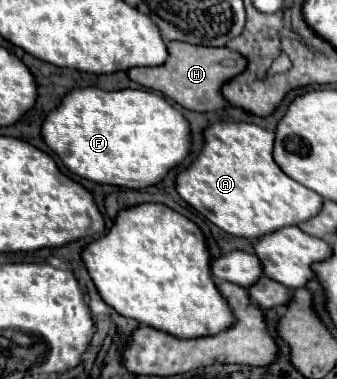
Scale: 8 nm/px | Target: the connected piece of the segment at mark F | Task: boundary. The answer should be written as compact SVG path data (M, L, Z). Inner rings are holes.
M73 89L45 119L43 139L71 173L125 189L161 183L191 153L189 121L161 93L145 89Z

